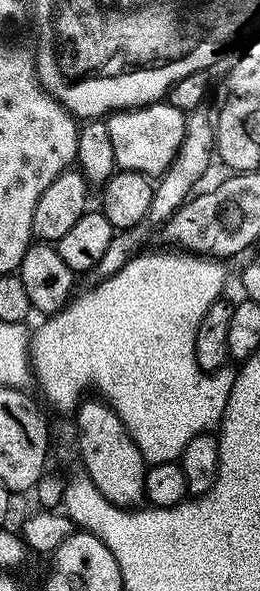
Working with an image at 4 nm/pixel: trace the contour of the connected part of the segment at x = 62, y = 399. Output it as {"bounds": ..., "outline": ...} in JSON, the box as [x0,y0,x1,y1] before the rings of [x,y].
{"bounds":[30,251,238,465],"outline":[[[164,251],[168,253],[144,253],[139,252],[131,257],[127,265],[116,275],[112,275],[106,281],[97,282],[87,291],[83,297],[75,296],[65,308],[57,313],[47,316],[46,321],[37,330],[33,330],[30,338],[30,364],[34,370],[34,379],[37,388],[42,388],[42,393],[59,409],[66,413],[77,410],[83,400],[85,389],[95,389],[97,396],[105,401],[111,409],[116,411],[118,418],[124,423],[124,427],[130,432],[130,438],[136,443],[136,447],[142,452],[142,458],[150,465],[159,465],[165,461],[177,462],[181,458],[184,447],[196,439],[196,435],[217,430],[222,423],[222,416],[228,407],[228,395],[232,395],[232,383],[238,374],[237,368],[223,367],[214,373],[206,373],[196,363],[196,327],[200,327],[200,319],[204,319],[204,311],[212,307],[222,296],[222,288],[226,285],[226,265],[221,260],[211,259],[209,256],[197,256],[185,251]]]}

